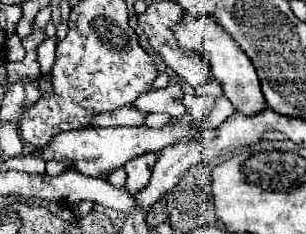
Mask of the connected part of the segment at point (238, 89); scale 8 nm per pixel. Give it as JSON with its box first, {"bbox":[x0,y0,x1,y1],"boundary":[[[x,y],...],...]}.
{"bbox":[174,17,266,115],"boundary":[[[186,17],[180,25],[174,27],[178,45],[190,51],[198,51],[202,57],[206,57],[212,65],[216,81],[222,85],[222,93],[232,101],[238,113],[244,115],[256,115],[256,111],[266,109],[266,99],[260,89],[260,81],[256,75],[256,69],[252,67],[252,61],[246,57],[246,53],[232,41],[232,37],[210,17]]]}

